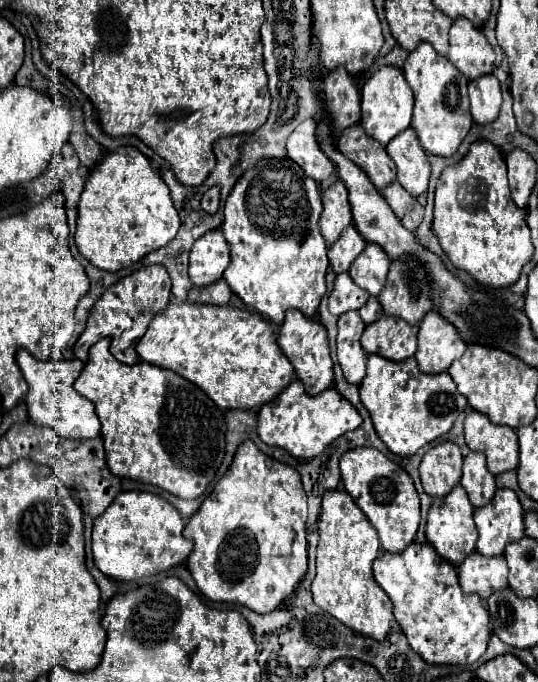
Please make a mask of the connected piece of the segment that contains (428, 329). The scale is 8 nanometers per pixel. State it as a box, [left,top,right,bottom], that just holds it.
[415,309,467,373]

